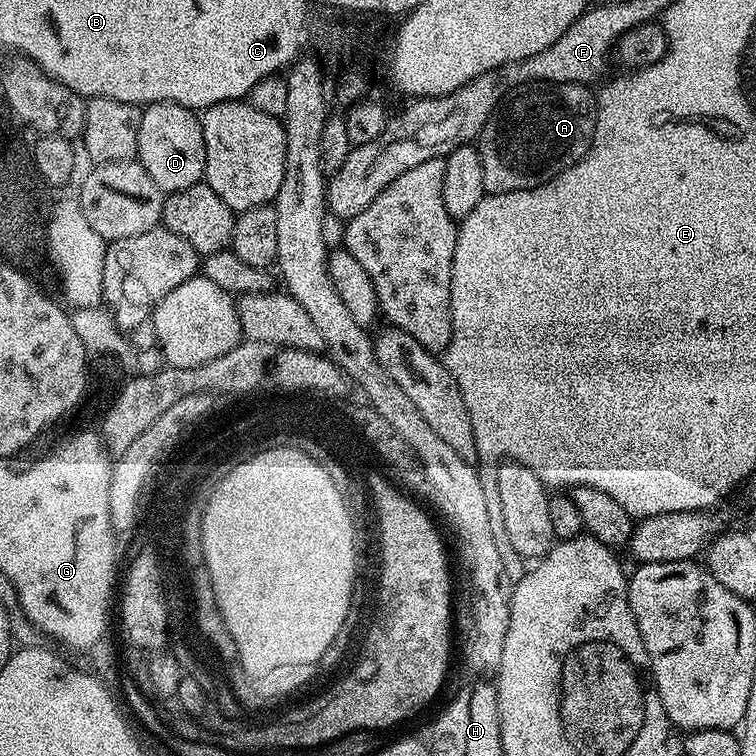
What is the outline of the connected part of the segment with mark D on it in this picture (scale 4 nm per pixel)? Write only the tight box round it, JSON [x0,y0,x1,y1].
[142,103,205,195]

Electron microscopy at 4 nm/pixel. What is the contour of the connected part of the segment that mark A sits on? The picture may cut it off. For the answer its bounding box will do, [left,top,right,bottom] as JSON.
[478,83,596,193]

